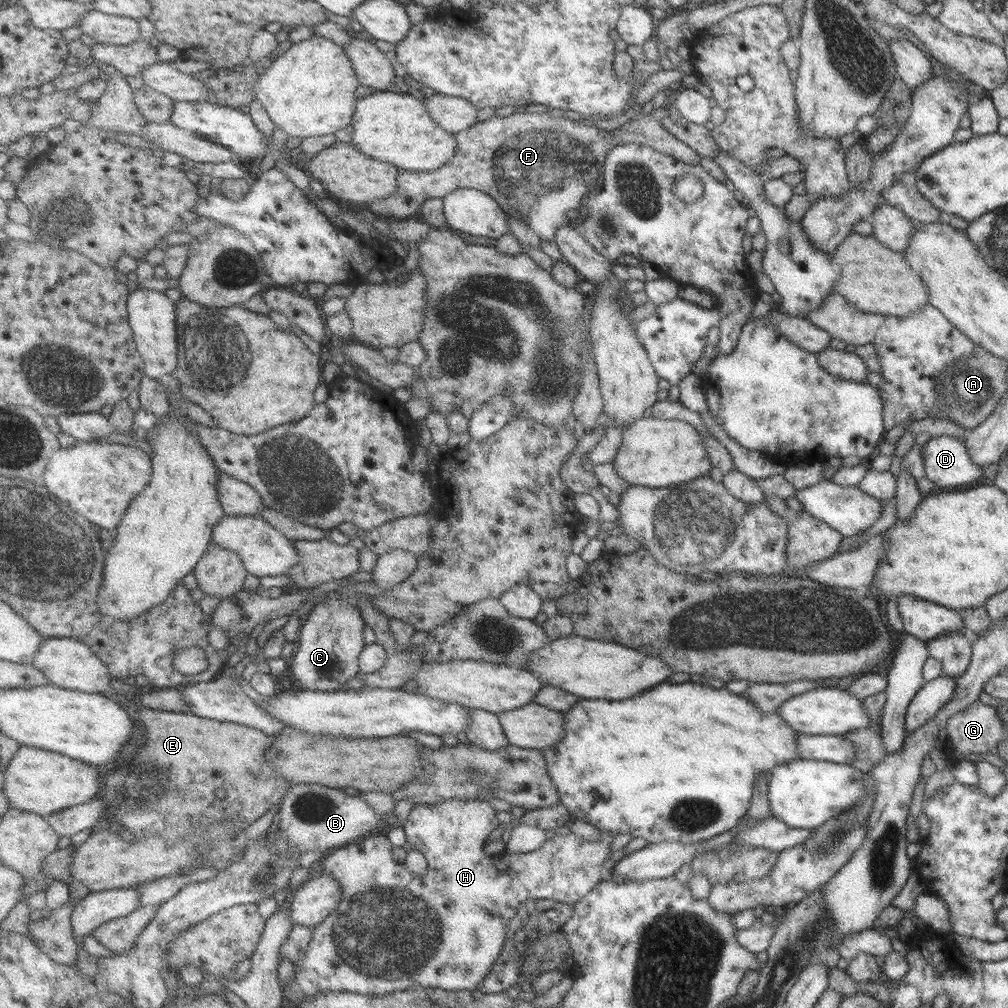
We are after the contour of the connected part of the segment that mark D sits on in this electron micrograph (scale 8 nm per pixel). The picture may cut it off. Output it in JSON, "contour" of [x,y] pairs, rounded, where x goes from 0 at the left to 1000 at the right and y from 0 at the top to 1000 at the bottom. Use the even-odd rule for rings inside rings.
{"contour":[[[942,433],[923,434],[913,444],[917,472],[928,482],[961,480],[974,472],[975,462],[962,457],[953,437]]]}

